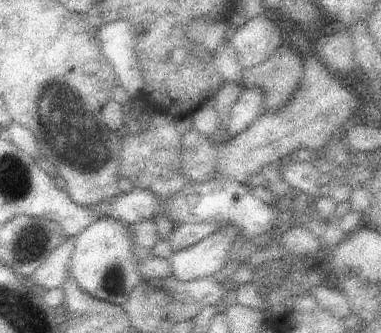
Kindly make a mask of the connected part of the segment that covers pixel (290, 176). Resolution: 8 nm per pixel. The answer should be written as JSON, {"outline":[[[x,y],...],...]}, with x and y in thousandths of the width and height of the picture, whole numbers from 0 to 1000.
{"outline":[[[745,468],[730,489],[730,517],[738,544],[759,556],[759,568],[822,586],[837,565],[840,514],[811,486],[772,486]]]}

